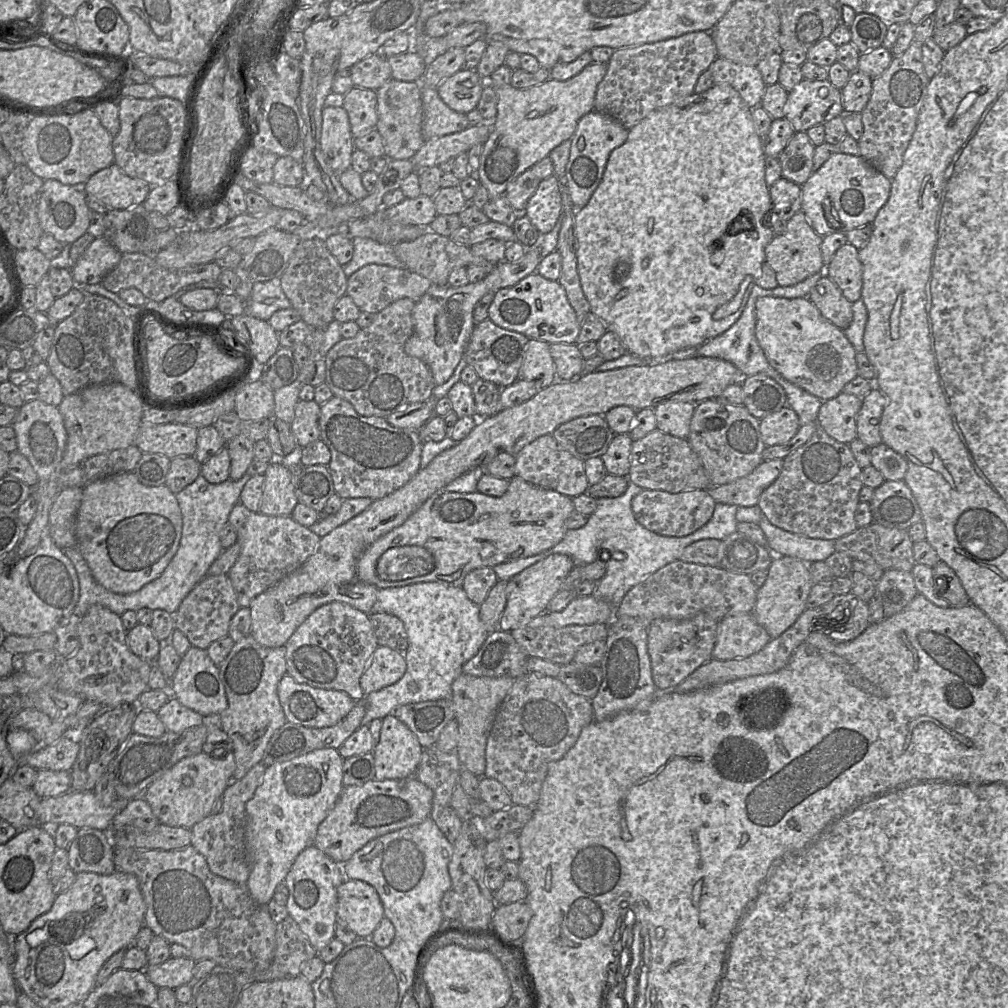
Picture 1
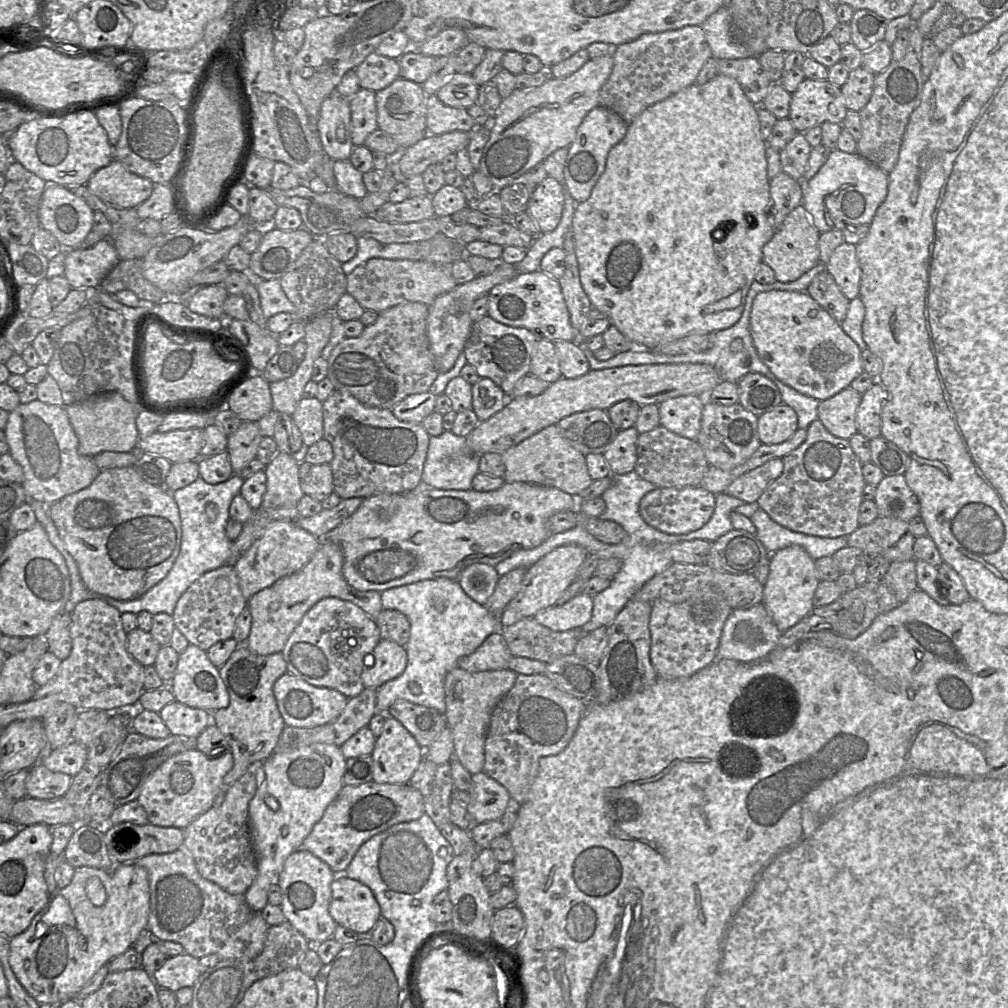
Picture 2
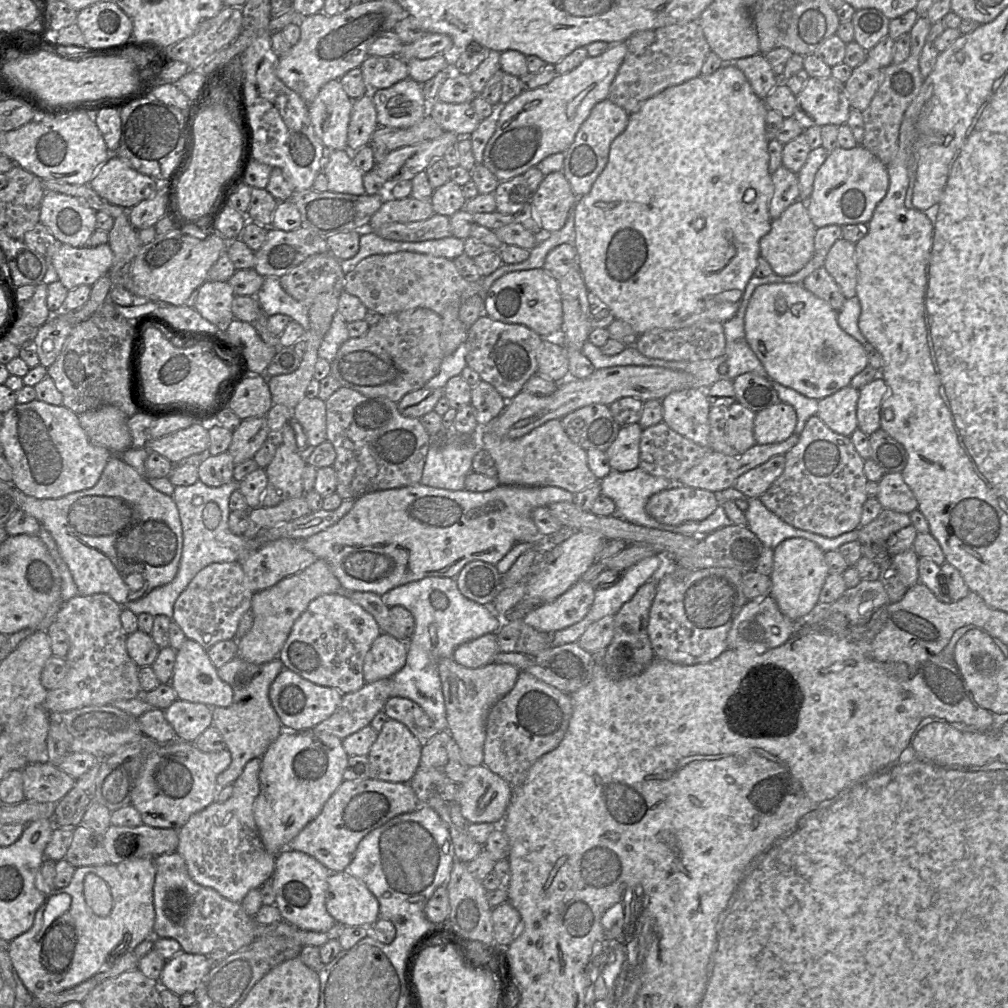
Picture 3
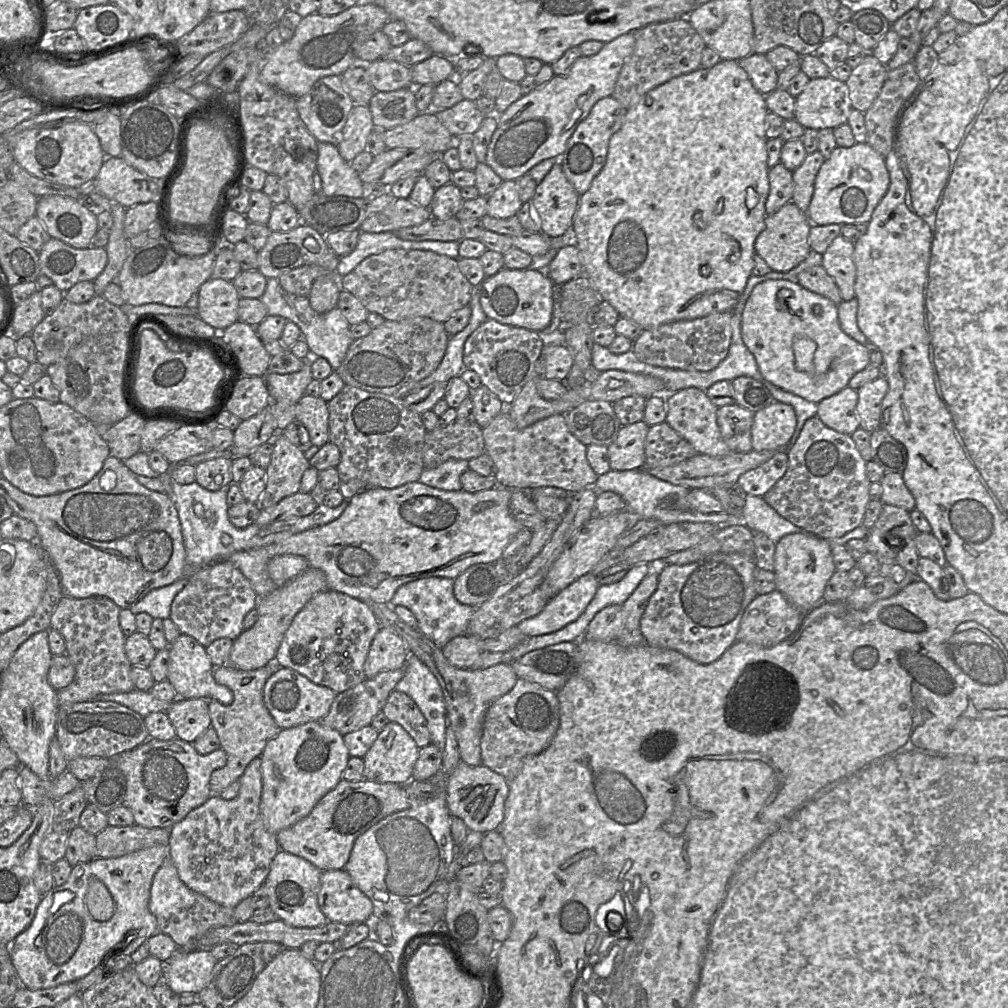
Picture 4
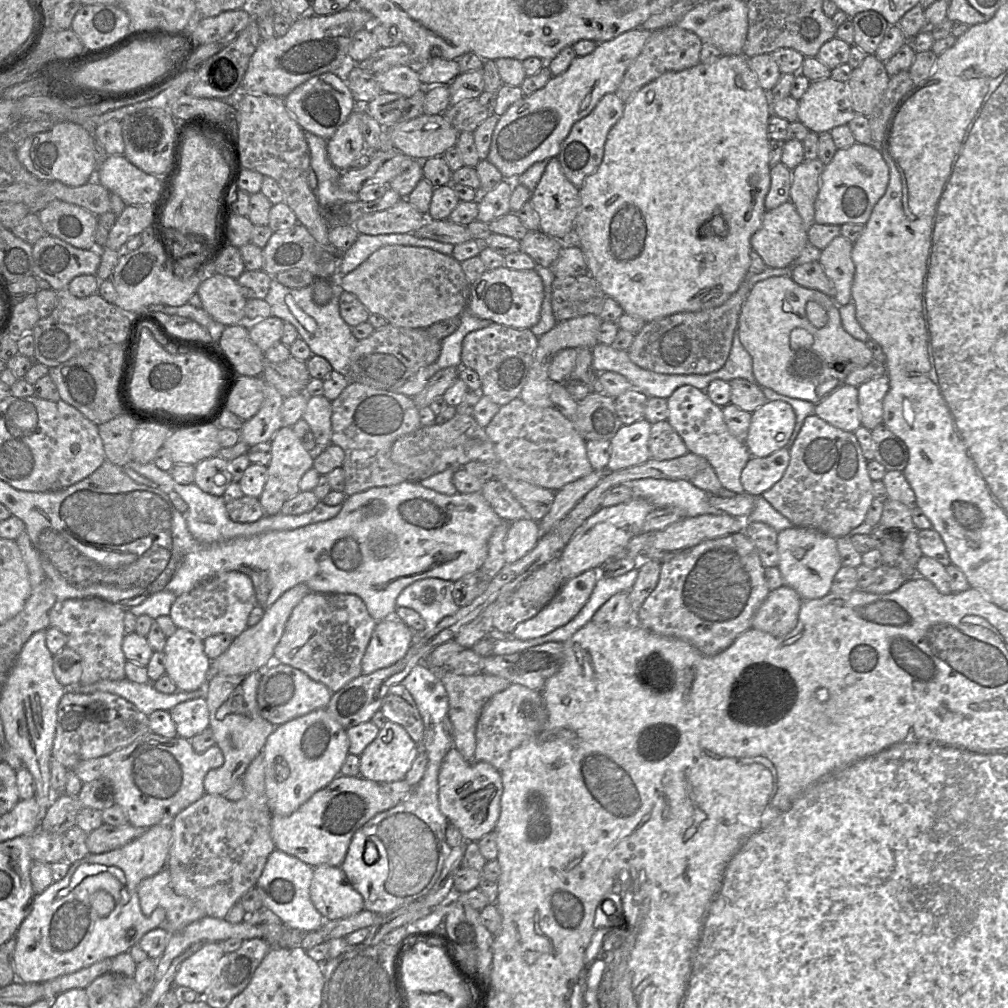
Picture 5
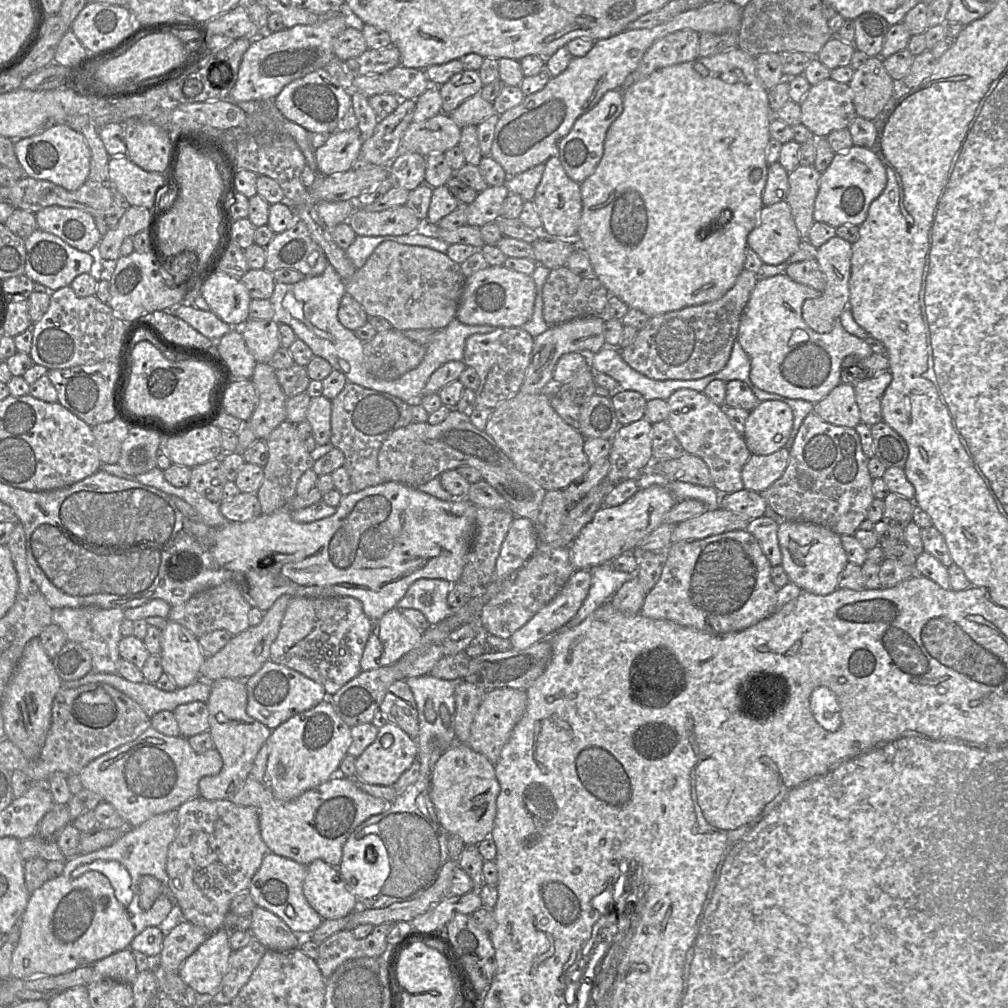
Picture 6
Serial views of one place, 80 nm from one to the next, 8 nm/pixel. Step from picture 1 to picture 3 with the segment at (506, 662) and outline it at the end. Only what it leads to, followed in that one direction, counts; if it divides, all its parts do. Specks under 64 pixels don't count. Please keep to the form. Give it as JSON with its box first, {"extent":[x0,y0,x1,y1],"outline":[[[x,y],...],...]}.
{"extent":[452,633,499,668],"outline":[[[489,633],[459,645],[452,658],[467,668],[479,668],[494,663],[499,653],[496,633]]]}

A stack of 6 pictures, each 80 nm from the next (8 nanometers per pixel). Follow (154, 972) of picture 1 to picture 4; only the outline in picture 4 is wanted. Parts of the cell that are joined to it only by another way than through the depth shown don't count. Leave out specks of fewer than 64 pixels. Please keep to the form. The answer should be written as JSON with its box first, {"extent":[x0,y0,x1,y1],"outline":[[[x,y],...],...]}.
{"extent":[162,949,217,995],"outline":[[[211,949],[178,950],[168,962],[164,962],[162,982],[179,995],[199,994],[209,983],[217,962]]]}

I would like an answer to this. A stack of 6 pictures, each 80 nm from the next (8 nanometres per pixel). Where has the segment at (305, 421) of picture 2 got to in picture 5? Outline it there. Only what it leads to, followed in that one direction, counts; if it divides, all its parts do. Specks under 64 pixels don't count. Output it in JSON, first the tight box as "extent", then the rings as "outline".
{"extent":[302,395,332,445],"outline":[[[323,395],[308,397],[307,406],[302,416],[302,419],[310,426],[318,445],[332,444],[331,402]]]}

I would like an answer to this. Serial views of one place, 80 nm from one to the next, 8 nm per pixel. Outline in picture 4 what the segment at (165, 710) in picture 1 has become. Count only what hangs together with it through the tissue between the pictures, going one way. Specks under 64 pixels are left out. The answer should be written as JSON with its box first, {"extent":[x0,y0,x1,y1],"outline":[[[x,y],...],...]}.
{"extent":[167,698,211,743],"outline":[[[176,698],[167,710],[176,730],[176,737],[194,743],[211,727],[208,700],[201,698]]]}

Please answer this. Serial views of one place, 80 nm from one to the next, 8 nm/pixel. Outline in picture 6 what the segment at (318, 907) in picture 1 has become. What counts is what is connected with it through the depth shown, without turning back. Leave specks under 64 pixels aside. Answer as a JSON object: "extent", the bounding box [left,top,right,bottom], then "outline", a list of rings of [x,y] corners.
{"extent":[248,852,322,936],"outline":[[[268,852],[253,876],[248,891],[256,906],[278,916],[294,933],[308,936],[322,923],[322,917],[310,906],[303,893],[307,865]]]}

